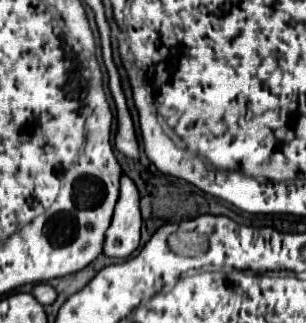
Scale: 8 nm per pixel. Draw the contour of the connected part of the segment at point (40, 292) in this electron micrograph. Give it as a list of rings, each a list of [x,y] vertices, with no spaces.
[[[38,284],[38,286],[34,286],[34,292],[32,292],[32,294],[36,296],[36,300],[38,300],[42,306],[50,306],[50,304],[58,298],[56,288],[52,288],[50,284]]]

